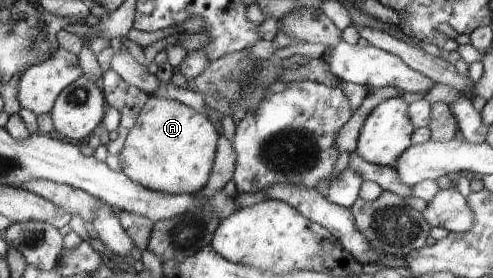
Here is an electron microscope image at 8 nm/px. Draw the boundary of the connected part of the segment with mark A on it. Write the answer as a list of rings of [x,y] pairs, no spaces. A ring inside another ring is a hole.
[[[150,96],[119,154],[124,174],[144,188],[171,195],[198,194],[209,182],[219,140],[212,122],[200,111],[177,100]]]

